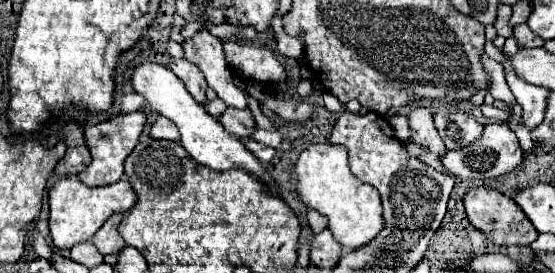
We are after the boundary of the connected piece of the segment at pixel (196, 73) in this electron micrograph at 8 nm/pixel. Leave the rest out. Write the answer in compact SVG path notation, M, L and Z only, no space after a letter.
M179 58L179 60L171 60L171 66L169 66L169 68L183 80L183 84L185 84L187 90L189 90L189 94L191 94L199 104L207 104L207 98L205 98L207 82L205 82L203 72L201 72L195 64L189 64L189 60Z

